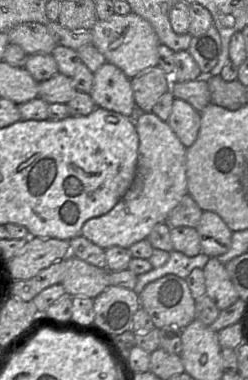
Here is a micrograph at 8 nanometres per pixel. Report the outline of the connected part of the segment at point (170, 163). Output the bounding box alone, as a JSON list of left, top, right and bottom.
[80,112,188,250]

